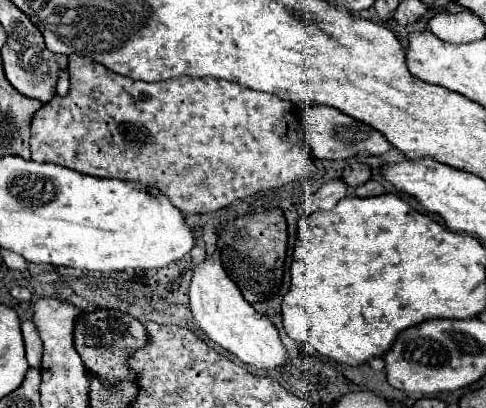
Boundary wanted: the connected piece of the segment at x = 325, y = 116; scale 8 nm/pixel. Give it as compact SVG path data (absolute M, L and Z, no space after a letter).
M310 106L303 109L301 124L304 128L305 142L311 146L315 158L345 160L345 158L353 158L353 156L381 156L393 148L379 130L375 130L373 126L359 122L331 106Z

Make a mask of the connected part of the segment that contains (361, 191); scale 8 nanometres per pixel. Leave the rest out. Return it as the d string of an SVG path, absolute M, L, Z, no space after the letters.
M369 180L369 182L361 184L359 188L355 188L355 196L379 196L383 192L385 192L383 186L379 182L375 182L375 180Z

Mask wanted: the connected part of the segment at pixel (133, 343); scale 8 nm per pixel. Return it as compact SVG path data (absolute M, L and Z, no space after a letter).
M97 310L97 312L85 312L77 320L75 328L75 348L79 356L83 358L87 370L97 376L105 386L121 384L123 380L135 382L135 372L129 370L129 358L133 352L141 350L149 344L149 334L145 332L145 326L123 312L117 310Z

